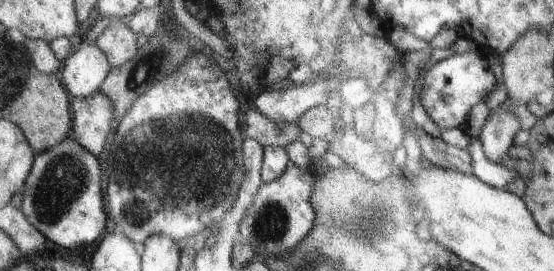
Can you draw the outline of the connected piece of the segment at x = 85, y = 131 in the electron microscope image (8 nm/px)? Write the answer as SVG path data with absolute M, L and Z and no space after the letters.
M94 93L86 99L73 99L70 102L72 128L70 136L97 158L102 158L110 123L114 117L114 105L108 95Z

